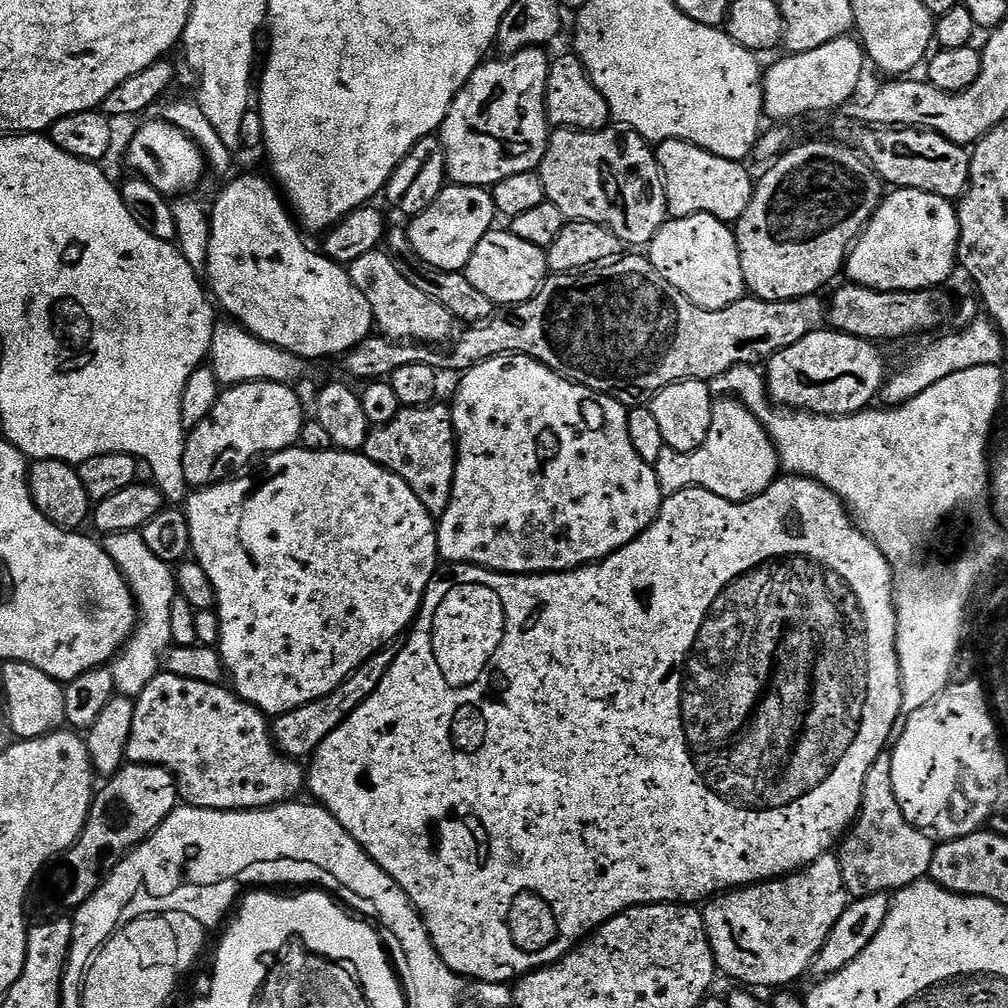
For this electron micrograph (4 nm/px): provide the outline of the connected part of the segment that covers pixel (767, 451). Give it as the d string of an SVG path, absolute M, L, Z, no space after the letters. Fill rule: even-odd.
M730 396L713 401L710 430L698 450L682 452L666 446L654 467L663 495L696 487L710 490L727 501L746 501L764 493L781 471L780 455L772 437L743 403Z

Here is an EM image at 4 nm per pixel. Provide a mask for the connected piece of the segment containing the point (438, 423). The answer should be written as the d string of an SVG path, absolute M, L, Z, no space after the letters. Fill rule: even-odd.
M440 403L426 404L423 408L401 407L400 413L390 418L390 422L377 424L369 431L362 449L363 456L370 458L370 462L402 478L402 482L406 482L406 486L418 494L418 502L422 502L422 506L426 506L434 518L440 517L450 502L456 473L456 431L452 425L452 409L447 403Z

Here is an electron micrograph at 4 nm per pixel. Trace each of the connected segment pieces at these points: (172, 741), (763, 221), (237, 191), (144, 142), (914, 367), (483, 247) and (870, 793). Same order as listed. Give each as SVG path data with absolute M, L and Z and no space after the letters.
M161 671L153 675L150 686L134 700L134 726L126 746L126 757L134 764L153 764L164 768L176 780L179 799L194 808L213 808L225 814L253 808L287 805L306 788L306 772L295 759L285 756L273 743L270 720L253 704L241 700L231 687L194 682Z
M812 140L809 144L800 144L789 147L787 151L776 157L772 168L764 177L755 181L750 206L742 214L740 220L735 221L734 231L736 233L736 245L740 251L740 261L742 262L742 274L744 275L744 287L757 300L801 300L803 296L817 295L836 275L843 273L846 268L848 253L852 250L852 245L856 243L860 233L870 221L872 216L878 210L881 200L886 195L886 185L877 174L875 168L864 159L861 152L855 148L844 144L831 144L828 140Z
M240 176L230 181L221 190L216 205L210 208L207 287L215 303L219 307L221 304L235 323L247 328L267 344L285 348L308 362L320 360L323 356L339 357L346 354L361 340L373 335L370 304L357 292L341 265L319 251L311 252L304 245L300 237L301 229L283 195L277 185L265 176Z
M163 118L142 125L133 134L132 141L128 144L128 164L135 175L150 182L150 186L154 186L169 198L195 193L192 191L199 186L200 179L206 173L206 161L199 146L185 132Z
M977 318L961 332L953 336L944 336L933 342L929 348L924 348L905 368L887 377L882 389L882 400L885 405L904 404L910 398L918 398L922 390L930 390L934 382L942 382L942 378L950 378L950 374L958 374L962 370L970 370L973 366L990 366L1000 364L1004 356L1005 341L1000 335L1000 329L988 318Z
M493 230L484 235L478 246L474 246L474 254L470 254L466 275L470 286L486 294L486 298L490 298L493 305L521 304L536 295L536 291L548 279L548 253L530 242L522 242L522 238L518 238L510 230Z
M882 751L874 766L870 766L862 790L860 815L856 817L838 848L842 878L848 888L849 897L852 898L869 896L871 892L895 893L916 880L925 879L932 866L933 837L906 822L898 806L898 798L894 798L890 778L891 765L891 755Z

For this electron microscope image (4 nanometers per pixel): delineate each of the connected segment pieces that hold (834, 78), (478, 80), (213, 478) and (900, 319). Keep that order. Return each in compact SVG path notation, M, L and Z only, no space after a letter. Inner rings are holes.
M851 35L818 46L818 50L784 54L777 64L767 65L764 72L764 111L776 122L792 122L811 112L843 109L853 99L856 87L864 76L866 53L859 39Z
M543 47L527 48L501 55L501 60L488 58L470 74L438 133L452 184L491 189L514 174L539 169L550 135L544 105L550 56L544 52Z
M261 380L225 387L218 402L214 402L214 410L190 429L184 441L182 470L189 489L209 488L247 469L244 467L255 456L299 445L306 413L292 388L295 387Z
M844 282L827 305L826 320L837 332L845 332L863 340L900 340L919 332L932 332L954 316L952 300L940 288L923 288L909 292L883 292L861 284Z

